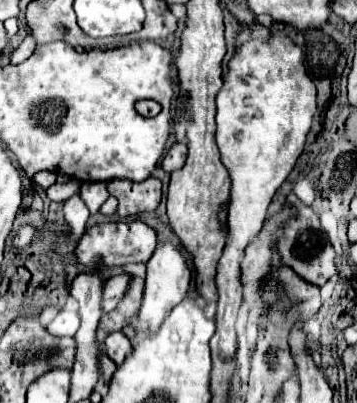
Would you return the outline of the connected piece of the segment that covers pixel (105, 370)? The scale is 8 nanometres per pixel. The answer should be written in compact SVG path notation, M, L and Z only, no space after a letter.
M100 353L98 363L100 363L100 371L102 371L102 379L100 379L100 381L102 381L104 385L108 385L108 383L110 383L110 377L112 377L112 373L114 373L114 369L116 369L116 365L114 365L112 359L108 359L106 353Z

